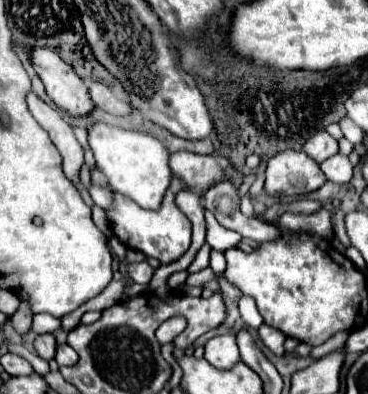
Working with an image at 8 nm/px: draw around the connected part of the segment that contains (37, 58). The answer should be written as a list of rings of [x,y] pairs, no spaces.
[[[35,46],[29,50],[29,58],[49,98],[57,106],[65,108],[71,116],[85,116],[93,110],[87,84],[53,50]]]

